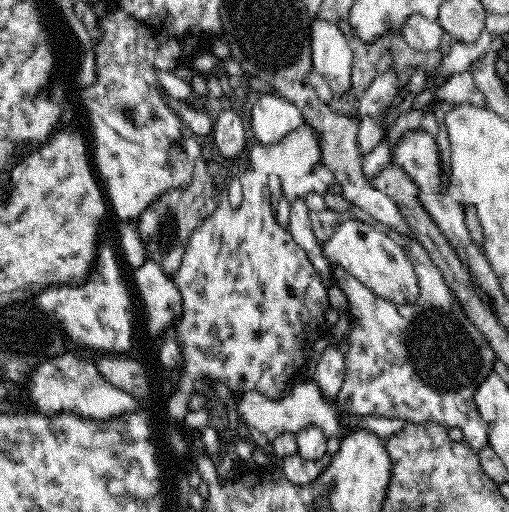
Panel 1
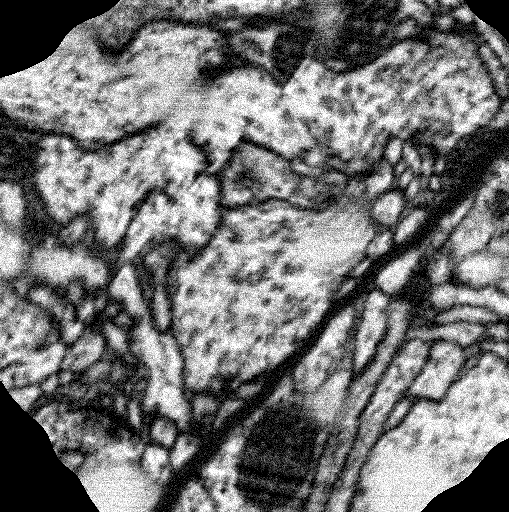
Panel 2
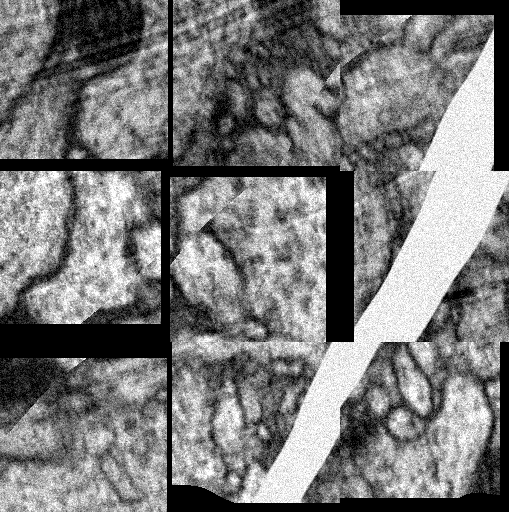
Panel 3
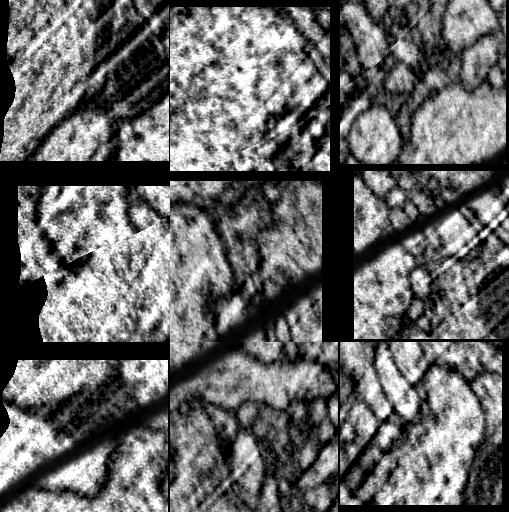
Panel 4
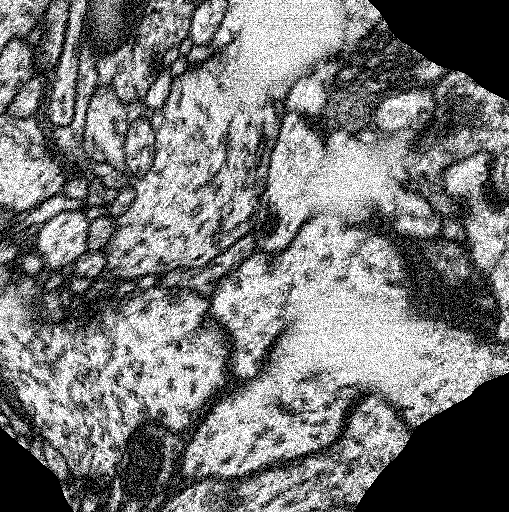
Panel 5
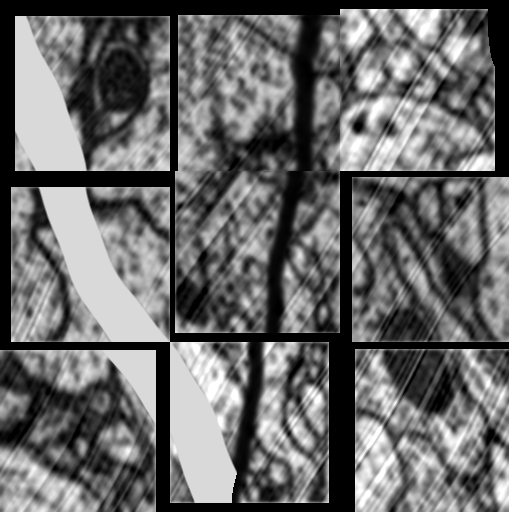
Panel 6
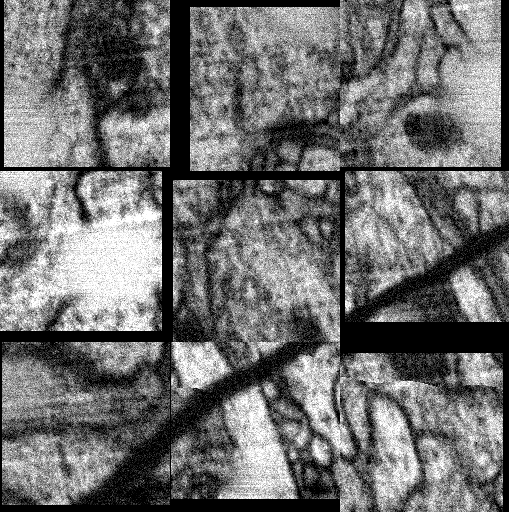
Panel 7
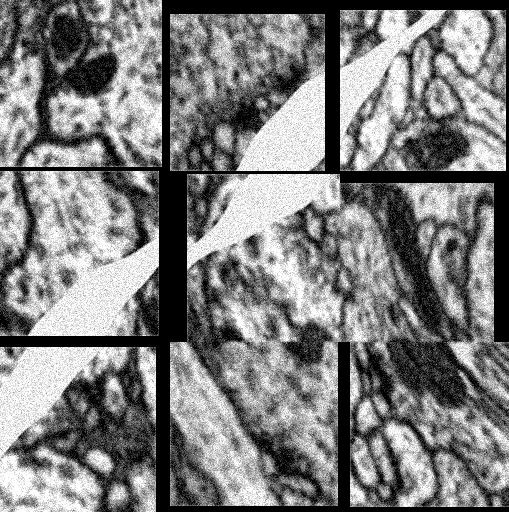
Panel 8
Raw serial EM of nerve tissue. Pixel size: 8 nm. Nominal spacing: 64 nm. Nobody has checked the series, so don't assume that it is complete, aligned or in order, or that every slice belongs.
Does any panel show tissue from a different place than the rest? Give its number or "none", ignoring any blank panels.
none

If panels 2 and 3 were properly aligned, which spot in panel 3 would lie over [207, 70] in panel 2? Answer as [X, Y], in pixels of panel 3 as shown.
[60, 129]

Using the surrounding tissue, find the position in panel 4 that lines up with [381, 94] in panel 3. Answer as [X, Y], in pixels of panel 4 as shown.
[436, 150]

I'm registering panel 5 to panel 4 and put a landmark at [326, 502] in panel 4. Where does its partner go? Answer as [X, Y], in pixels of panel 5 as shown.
[360, 35]

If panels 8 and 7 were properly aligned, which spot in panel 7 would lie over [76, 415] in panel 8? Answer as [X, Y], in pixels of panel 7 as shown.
[150, 407]

